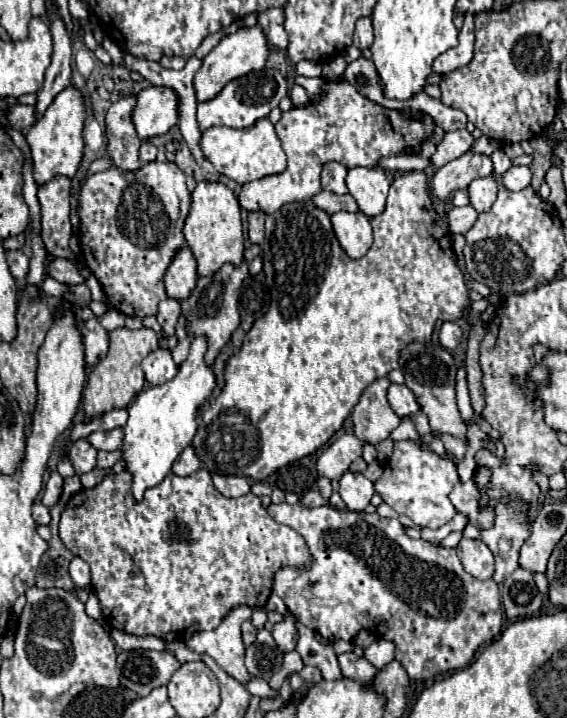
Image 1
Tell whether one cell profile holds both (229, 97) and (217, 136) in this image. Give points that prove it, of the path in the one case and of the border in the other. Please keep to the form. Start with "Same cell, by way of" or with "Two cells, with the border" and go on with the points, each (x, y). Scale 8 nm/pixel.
Two cells, with the border (201, 131), (215, 126), (243, 129), (251, 127), (258, 119), (268, 118)

